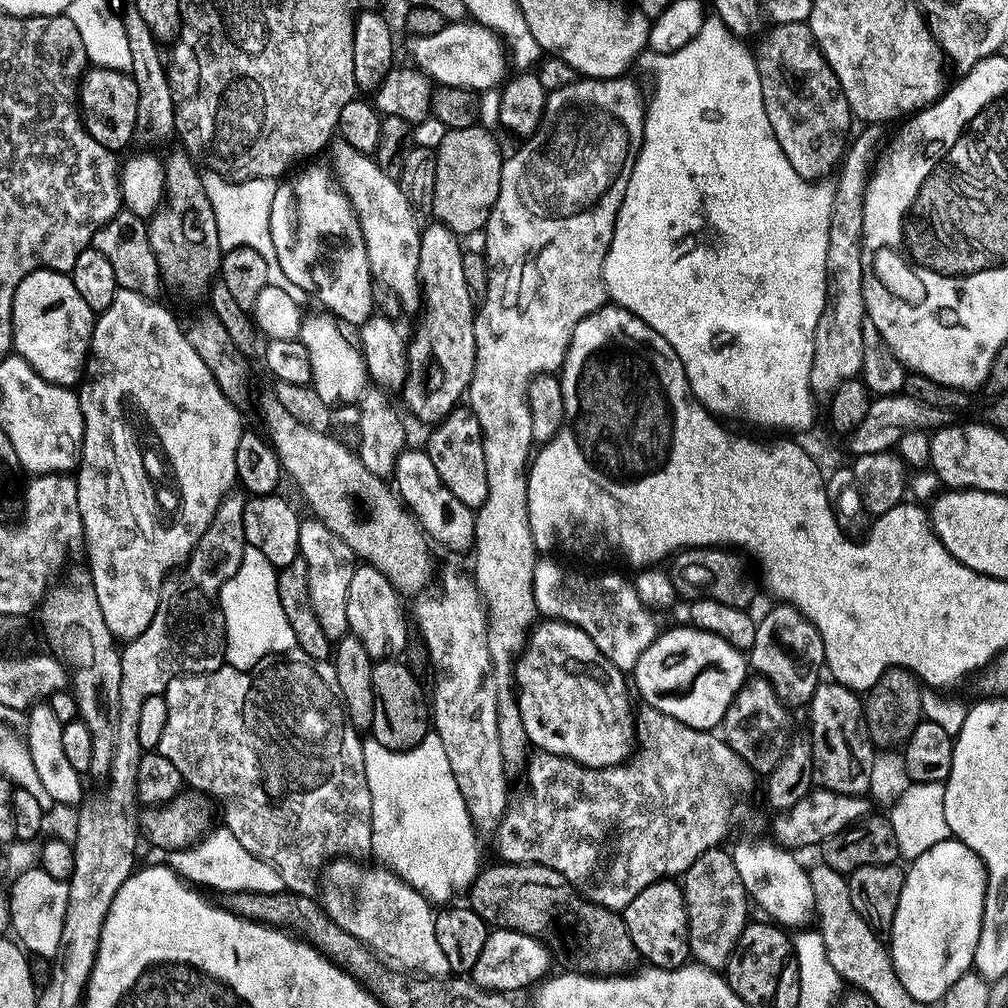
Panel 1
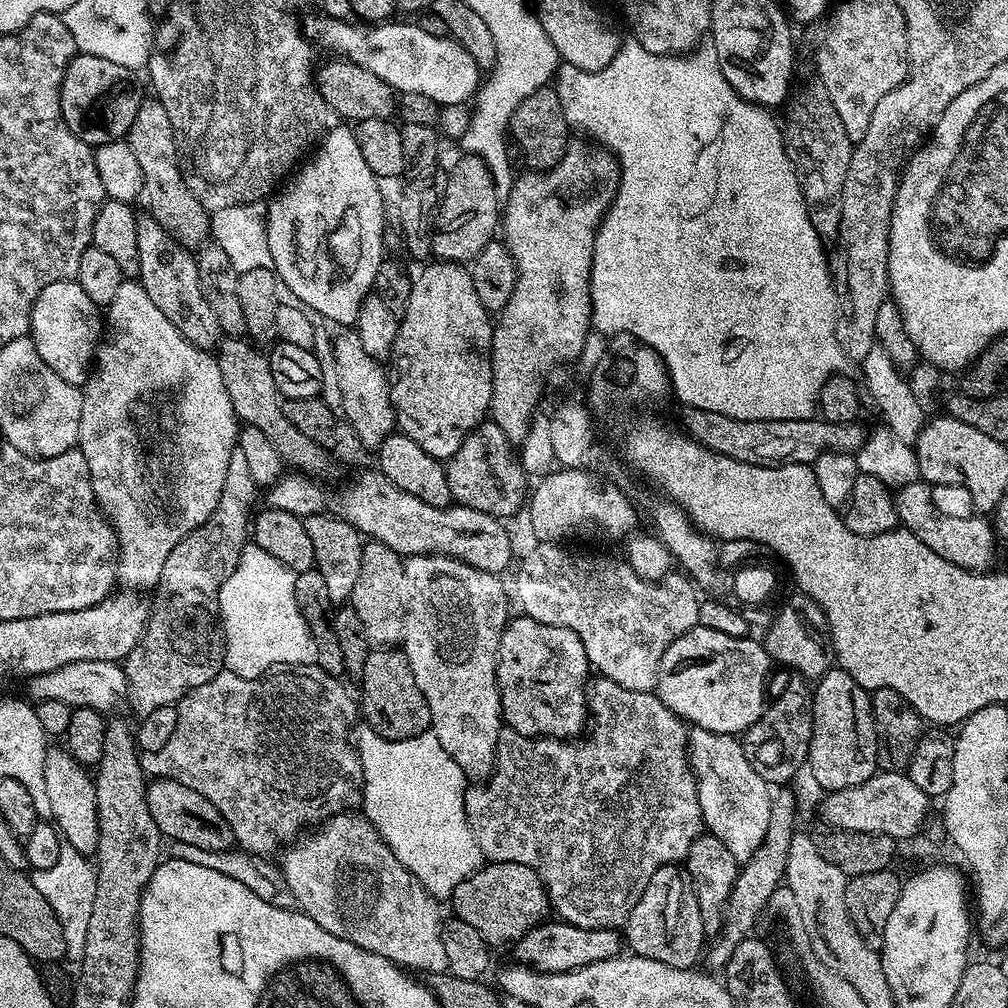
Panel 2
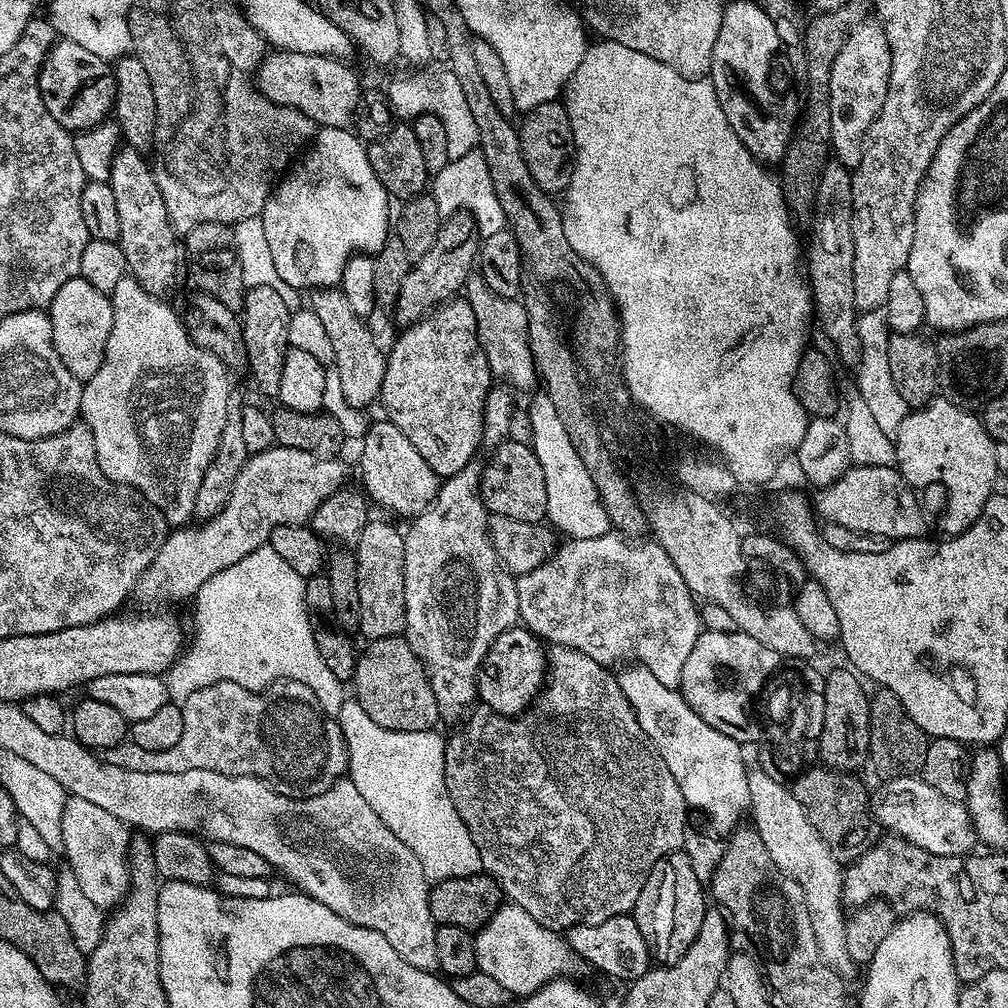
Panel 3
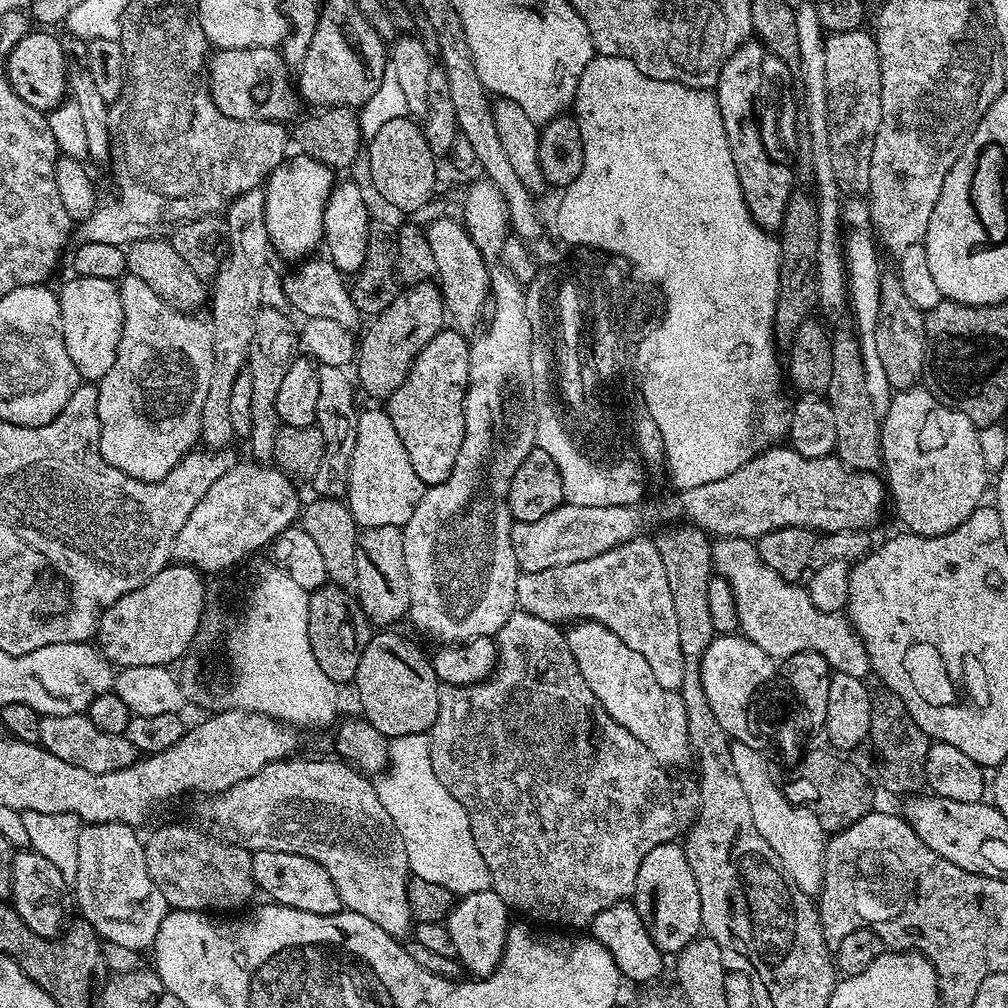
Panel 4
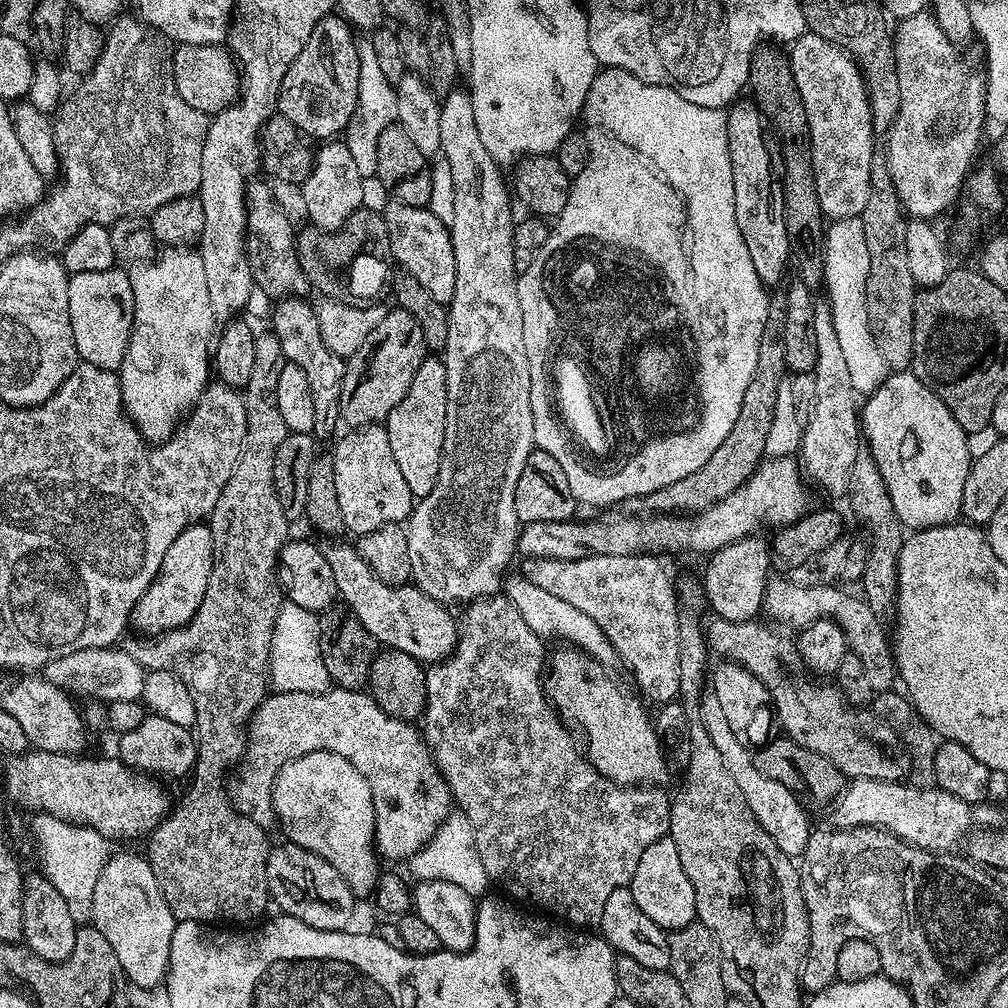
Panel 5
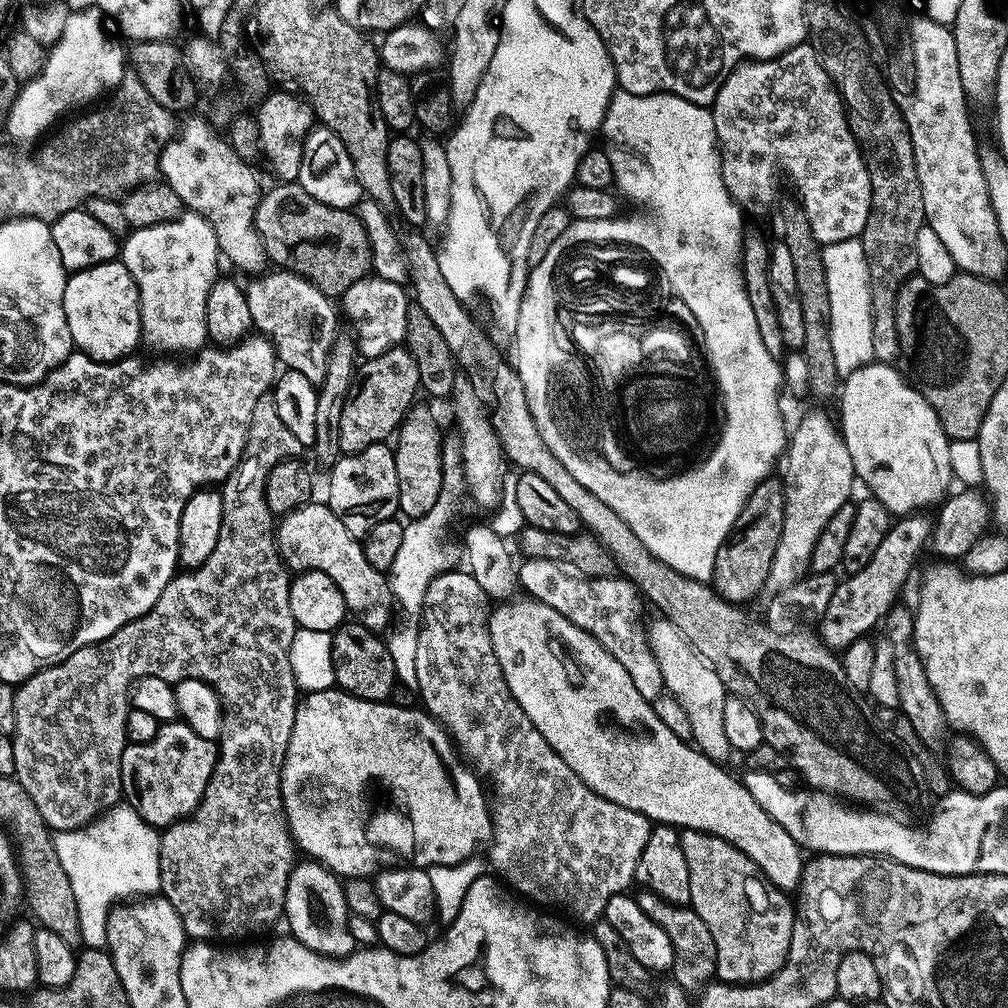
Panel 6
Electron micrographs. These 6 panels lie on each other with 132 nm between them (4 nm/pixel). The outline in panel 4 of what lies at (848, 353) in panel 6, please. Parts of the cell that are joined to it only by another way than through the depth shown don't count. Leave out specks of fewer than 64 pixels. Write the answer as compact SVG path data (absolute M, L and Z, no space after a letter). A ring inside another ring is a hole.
M867 227L856 228L852 233L847 233L844 245L844 262L848 272L848 295L850 297L850 312L856 315L855 327L858 329L860 339L860 357L864 363L866 374L866 394L870 394L870 403L874 405L877 417L883 418L890 406L894 389L886 379L886 369L878 355L878 345L872 341L874 326L878 322L878 306L880 305L880 256L876 253L878 242Z

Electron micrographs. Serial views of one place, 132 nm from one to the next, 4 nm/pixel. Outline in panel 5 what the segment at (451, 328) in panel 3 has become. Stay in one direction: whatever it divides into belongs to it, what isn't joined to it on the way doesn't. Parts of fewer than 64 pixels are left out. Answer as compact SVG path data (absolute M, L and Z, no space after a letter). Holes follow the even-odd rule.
M426 358L422 366L418 366L418 374L414 374L414 382L406 398L390 410L386 427L394 462L398 462L398 470L402 470L402 478L406 478L406 486L410 486L410 494L414 498L430 494L438 478L446 430L446 370L443 359Z

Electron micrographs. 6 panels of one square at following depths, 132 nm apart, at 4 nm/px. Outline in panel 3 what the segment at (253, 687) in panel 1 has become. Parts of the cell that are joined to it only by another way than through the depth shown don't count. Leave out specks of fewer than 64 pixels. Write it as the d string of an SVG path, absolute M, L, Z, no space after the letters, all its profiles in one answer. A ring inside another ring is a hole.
M277 680L269 688L251 692L234 682L218 682L202 690L194 690L182 706L182 738L170 750L142 750L125 742L109 748L107 763L122 766L122 770L142 770L158 774L178 774L182 770L214 770L231 776L253 776L264 780L275 792L301 800L322 794L335 780L348 771L348 747L335 719L329 718L316 702L316 695L297 680Z

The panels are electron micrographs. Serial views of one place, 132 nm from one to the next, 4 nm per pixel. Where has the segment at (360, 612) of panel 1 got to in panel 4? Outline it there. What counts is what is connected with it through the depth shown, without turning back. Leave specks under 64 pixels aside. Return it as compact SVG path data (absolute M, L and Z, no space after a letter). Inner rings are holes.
M374 526L363 529L357 538L357 576L354 595L360 601L369 621L376 626L392 626L395 620L405 619L410 606L410 574L406 570L406 554L402 554L404 533L394 526Z

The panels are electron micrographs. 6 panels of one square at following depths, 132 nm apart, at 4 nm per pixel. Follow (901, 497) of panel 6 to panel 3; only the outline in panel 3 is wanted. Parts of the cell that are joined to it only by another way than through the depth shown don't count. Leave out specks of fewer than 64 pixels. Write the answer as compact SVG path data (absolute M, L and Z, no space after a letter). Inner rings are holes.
M933 398L922 408L909 411L895 437L896 459L895 467L899 469L902 478L912 489L921 490L930 483L941 483L948 491L948 500L942 512L939 513L940 528L945 537L957 536L968 529L982 514L982 506L993 496L998 478L995 464L995 448L997 443L984 428L984 421L975 411L960 408L943 398Z

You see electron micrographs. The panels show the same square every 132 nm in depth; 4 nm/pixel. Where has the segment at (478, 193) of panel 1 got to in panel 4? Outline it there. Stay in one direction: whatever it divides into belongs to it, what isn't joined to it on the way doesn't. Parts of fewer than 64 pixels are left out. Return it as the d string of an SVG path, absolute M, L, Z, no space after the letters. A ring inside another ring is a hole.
M439 283L410 284L397 291L394 302L367 321L368 329L366 324L364 337L361 335L358 340L354 376L359 387L364 387L365 394L381 398L392 396L394 390L406 382L412 364L426 342L430 342L430 338L437 336L445 327L444 320L446 324L444 295L440 293Z

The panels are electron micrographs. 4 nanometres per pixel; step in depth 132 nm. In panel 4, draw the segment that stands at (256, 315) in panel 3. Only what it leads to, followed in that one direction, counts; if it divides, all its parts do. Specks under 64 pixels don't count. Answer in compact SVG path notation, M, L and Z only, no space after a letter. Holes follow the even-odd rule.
M261 307L258 318L254 318L254 338L250 342L250 354L246 370L254 382L252 404L250 405L250 434L246 437L246 444L252 447L257 461L272 460L274 438L280 429L278 418L278 389L286 370L290 370L293 360L298 356L298 328L292 325L287 311L280 311L268 307Z

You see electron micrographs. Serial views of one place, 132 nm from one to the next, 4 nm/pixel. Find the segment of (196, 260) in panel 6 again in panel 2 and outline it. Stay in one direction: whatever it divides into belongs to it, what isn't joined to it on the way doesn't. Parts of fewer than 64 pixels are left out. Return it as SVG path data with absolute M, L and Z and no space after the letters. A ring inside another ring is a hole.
M126 278L120 283L118 294L114 294L114 302L106 305L106 331L103 333L102 343L96 349L94 367L82 391L84 397L82 398L82 418L78 422L78 447L80 453L86 458L86 466L90 466L94 494L100 492L100 432L104 432L104 428L112 428L112 436L108 436L108 448L104 448L104 504L108 504L108 511L104 515L111 518L114 514L119 514L120 529L117 532L124 532L126 538L132 536L132 542L123 544L118 549L118 580L121 585L142 590L145 589L144 578L152 572L156 572L159 576L162 574L162 566L166 562L168 553L164 552L164 544L160 544L160 560L156 560L156 544L134 544L136 536L140 536L140 540L152 540L152 536L148 536L148 524L156 528L156 516L164 520L166 514L168 515L168 536L172 536L172 516L175 514L176 540L168 540L169 552L174 550L174 546L178 546L178 542L182 542L182 538L186 538L186 534L202 526L202 522L206 522L206 518L214 514L214 506L218 506L218 498L222 498L222 482L226 482L226 466L230 466L230 454L238 448L236 411L230 402L230 394L226 394L226 382L222 382L222 370L218 370L215 355L211 351L186 342L186 338L182 338L182 334L174 330L174 322L170 322L170 318L166 318L166 314L162 314L162 310L158 310L154 302L150 302L150 294L146 294L146 290L140 283L132 278Z

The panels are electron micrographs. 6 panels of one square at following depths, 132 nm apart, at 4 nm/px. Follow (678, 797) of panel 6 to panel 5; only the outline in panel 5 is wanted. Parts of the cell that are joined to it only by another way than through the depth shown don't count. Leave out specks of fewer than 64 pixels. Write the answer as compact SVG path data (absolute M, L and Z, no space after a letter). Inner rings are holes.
M571 646L557 648L560 649L550 656L546 695L561 717L572 719L584 731L588 743L586 759L596 773L621 786L667 785L670 760L656 736L653 717L643 708L645 705L639 699L636 701L593 656Z

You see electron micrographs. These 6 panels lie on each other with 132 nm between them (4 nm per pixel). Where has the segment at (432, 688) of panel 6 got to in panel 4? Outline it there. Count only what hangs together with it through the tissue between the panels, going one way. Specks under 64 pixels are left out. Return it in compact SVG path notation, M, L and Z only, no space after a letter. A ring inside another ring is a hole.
M517 610L506 618L503 626L497 630L496 668L488 679L481 684L467 684L441 687L440 709L438 718L434 718L434 726L428 736L430 746L430 762L434 766L434 774L438 774L438 782L462 802L466 814L470 818L470 826L474 834L474 846L478 846L478 854L486 858L486 866L490 866L492 891L496 892L508 905L509 909L525 912L527 919L541 920L541 925L563 926L568 930L584 930L606 906L614 906L620 900L628 900L635 893L638 866L642 866L642 858L654 850L654 846L662 846L673 839L672 831L677 831L674 814L671 808L672 780L667 776L665 765L656 761L654 754L626 730L626 726L618 726L610 714L594 698L594 690L586 686L586 678L578 670L574 662L574 654L570 654L567 635L559 627L534 614Z

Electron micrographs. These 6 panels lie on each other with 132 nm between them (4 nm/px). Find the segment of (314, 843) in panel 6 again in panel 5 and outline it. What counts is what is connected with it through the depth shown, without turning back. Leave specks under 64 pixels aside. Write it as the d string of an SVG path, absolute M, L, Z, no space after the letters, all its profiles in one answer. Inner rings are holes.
M335 686L329 687L327 692L316 692L315 694L273 691L271 694L265 696L264 700L256 708L256 713L254 713L251 720L248 722L244 759L239 761L238 771L235 773L235 776L237 775L236 781L234 781L233 784L231 781L230 784L230 803L232 807L246 818L250 818L250 822L254 822L258 827L265 830L275 829L277 827L276 811L272 805L272 787L274 786L274 778L278 774L278 770L282 770L284 761L293 760L294 758L302 758L302 754L310 754L311 752L333 752L334 754L342 754L342 758L346 758L346 762L350 762L354 766L354 770L358 770L358 774L362 774L362 778L368 780L370 794L374 798L374 814L376 815L376 850L385 861L411 861L412 855L414 855L415 852L421 852L422 849L432 841L436 831L443 826L445 820L447 820L454 811L452 791L449 790L446 781L440 777L440 772L436 769L436 760L432 757L432 752L429 750L427 742L424 741L421 729L417 727L415 723L399 720L390 714L386 714L386 710L382 710L378 707L367 691L354 688L337 688Z

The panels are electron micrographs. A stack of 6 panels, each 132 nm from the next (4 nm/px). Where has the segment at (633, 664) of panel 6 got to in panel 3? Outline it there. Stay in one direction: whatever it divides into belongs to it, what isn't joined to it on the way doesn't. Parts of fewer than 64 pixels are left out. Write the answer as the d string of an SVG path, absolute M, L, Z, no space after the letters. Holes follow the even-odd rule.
M615 530L602 534L598 538L565 539L548 559L543 560L537 568L517 579L520 620L523 627L530 629L535 636L539 636L541 641L547 642L549 645L561 644L570 646L574 650L582 650L582 654L586 654L586 658L594 658L594 662L605 666L613 666L612 664L616 663L619 665L621 662L641 664L646 666L646 670L650 670L650 674L654 674L654 678L658 678L658 682L662 682L662 686L679 689L682 666L686 664L686 658L690 656L690 650L694 650L694 642L698 642L702 631L698 600L686 586L686 582L682 582L682 574L678 574L674 562L670 562L670 554L666 554L655 543L640 543L644 542L634 542L633 537L621 535Z

